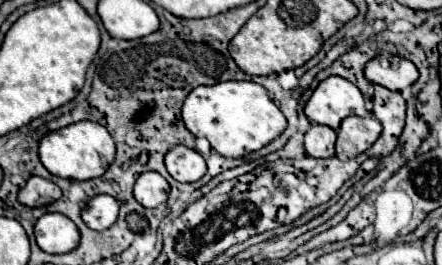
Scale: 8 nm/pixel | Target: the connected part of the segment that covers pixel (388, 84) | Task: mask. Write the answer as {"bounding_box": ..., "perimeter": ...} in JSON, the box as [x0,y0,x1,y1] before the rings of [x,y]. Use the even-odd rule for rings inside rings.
{"bounding_box":[365,56,419,92],"perimeter":[[[391,56],[389,62],[385,62],[385,64],[379,58],[371,60],[371,64],[367,64],[367,68],[365,68],[365,76],[373,84],[385,86],[387,90],[401,92],[419,78],[419,72],[417,72],[415,64],[411,64],[409,60]]]}

